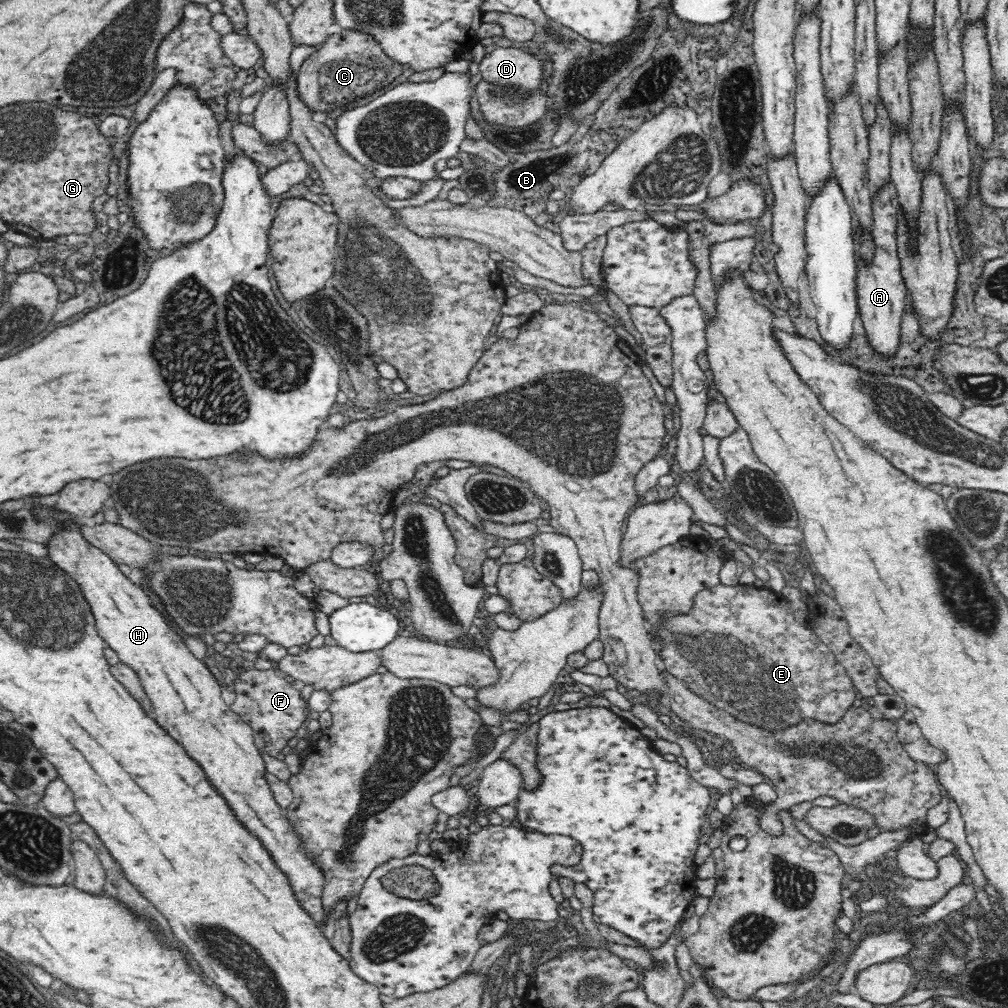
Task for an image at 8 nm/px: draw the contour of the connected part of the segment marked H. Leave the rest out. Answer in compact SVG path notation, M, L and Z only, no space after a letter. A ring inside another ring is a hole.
M32 496L32 507L28 510L32 513L34 523L42 523L42 525L52 525L54 527L52 534L48 536L48 540L44 543L48 549L47 557L62 570L65 570L77 582L93 612L98 634L106 641L106 645L118 654L121 662L128 665L138 676L138 679L142 682L146 697L154 706L156 720L160 724L164 724L164 722L172 724L172 726L164 726L164 730L202 768L202 772L206 774L208 782L212 786L216 786L218 795L226 800L226 804L234 812L236 822L240 822L246 828L246 831L250 832L250 835L262 842L262 846L266 848L266 852L274 860L276 868L288 878L288 884L290 884L296 900L300 900L300 906L314 920L320 922L322 914L324 914L321 895L324 877L321 876L320 871L316 870L314 865L310 865L308 857L306 857L302 850L301 840L296 839L294 829L289 825L285 813L281 812L281 808L274 800L268 783L266 783L266 779L264 778L266 771L264 761L260 756L260 750L256 747L253 730L248 723L238 714L235 714L228 707L228 704L224 702L224 698L222 698L223 691L219 683L214 679L214 676L212 676L209 665L197 659L192 654L192 651L180 640L178 632L170 629L162 612L152 606L148 594L144 592L142 587L132 583L122 573L118 564L108 556L106 551L98 546L94 546L85 537L83 533L84 525L78 524L76 516L65 510L60 510L57 506L42 504L42 496Z

